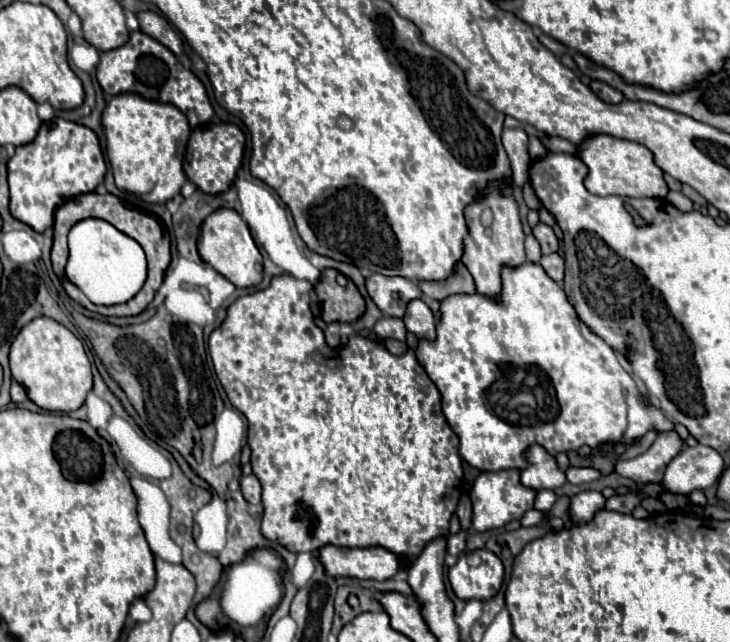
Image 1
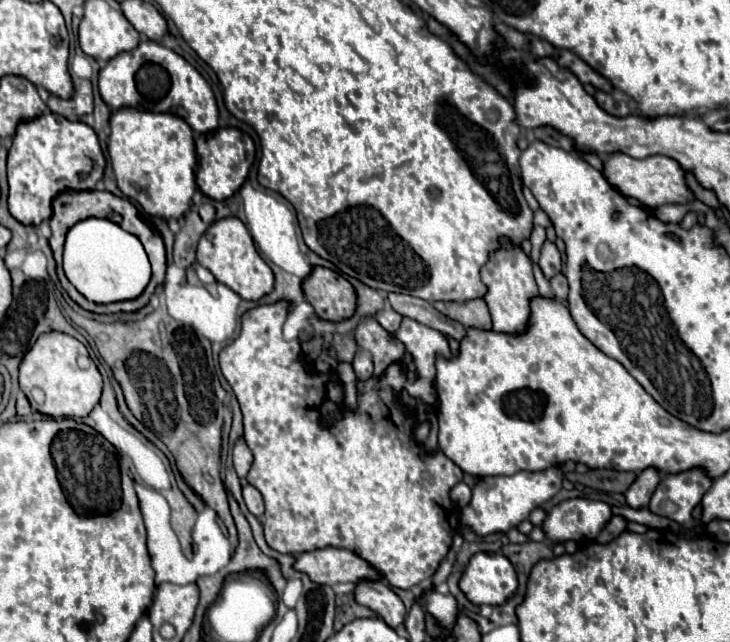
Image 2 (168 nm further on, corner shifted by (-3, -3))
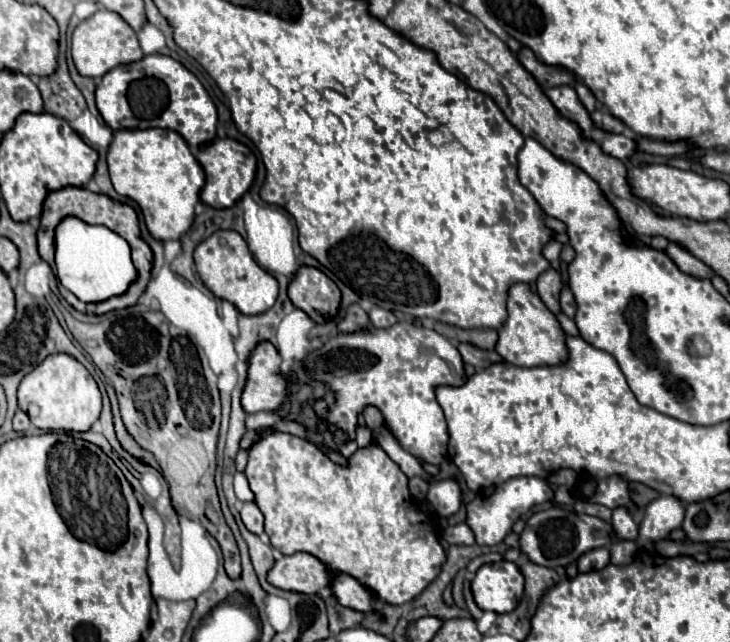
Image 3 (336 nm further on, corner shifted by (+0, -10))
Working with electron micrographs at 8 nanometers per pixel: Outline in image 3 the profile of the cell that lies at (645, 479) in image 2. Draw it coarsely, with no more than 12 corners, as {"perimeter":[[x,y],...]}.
{"perimeter":[[625,506],[613,510],[615,532],[623,540],[639,534],[633,512]]}

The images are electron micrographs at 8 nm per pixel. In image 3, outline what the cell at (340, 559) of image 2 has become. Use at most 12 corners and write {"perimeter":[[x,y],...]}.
{"perimeter":[[305,552],[279,558],[273,586],[317,594],[335,572]]}

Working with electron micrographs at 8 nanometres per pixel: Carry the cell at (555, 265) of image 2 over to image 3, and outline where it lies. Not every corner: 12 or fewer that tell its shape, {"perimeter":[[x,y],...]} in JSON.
{"perimeter":[[553,268],[537,278],[537,294],[553,314],[559,310],[561,278]]}

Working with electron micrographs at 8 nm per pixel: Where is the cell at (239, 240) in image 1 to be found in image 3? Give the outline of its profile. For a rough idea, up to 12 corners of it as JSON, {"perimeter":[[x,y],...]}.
{"perimeter":[[235,230],[195,248],[203,284],[251,316],[277,300],[277,280]]}

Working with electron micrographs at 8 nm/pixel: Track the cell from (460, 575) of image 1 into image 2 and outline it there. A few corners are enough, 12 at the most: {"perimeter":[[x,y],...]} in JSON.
{"perimeter":[[476,553],[460,589],[476,605],[504,605],[518,589],[506,555]]}

